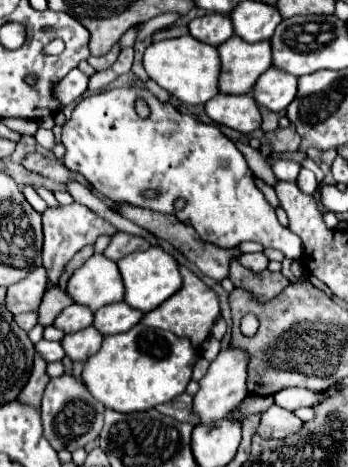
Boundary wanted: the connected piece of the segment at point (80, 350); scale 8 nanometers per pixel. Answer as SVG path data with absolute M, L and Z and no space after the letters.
M86 327L76 333L68 333L62 339L62 347L72 361L86 361L102 347L102 333L96 327Z

